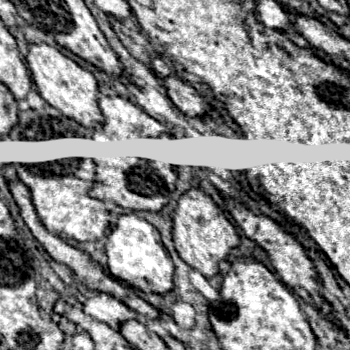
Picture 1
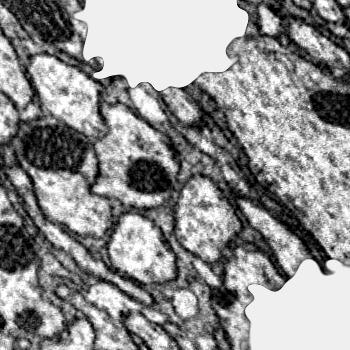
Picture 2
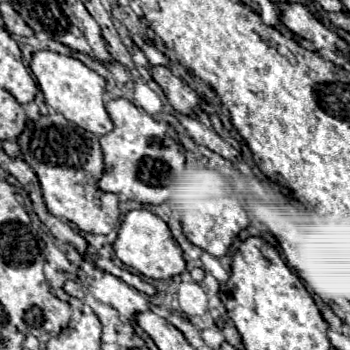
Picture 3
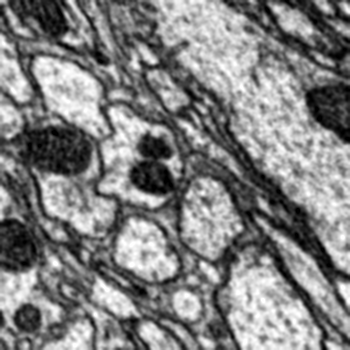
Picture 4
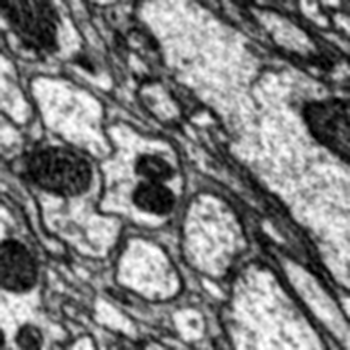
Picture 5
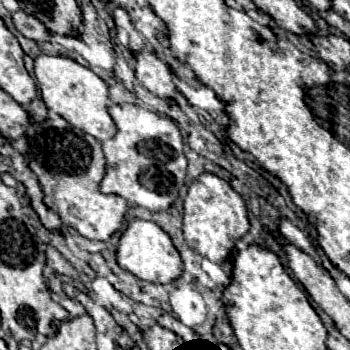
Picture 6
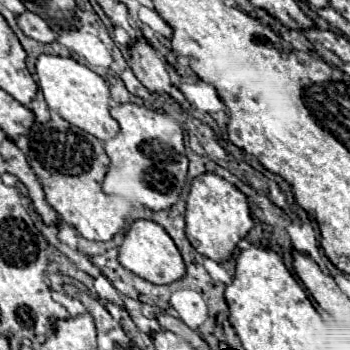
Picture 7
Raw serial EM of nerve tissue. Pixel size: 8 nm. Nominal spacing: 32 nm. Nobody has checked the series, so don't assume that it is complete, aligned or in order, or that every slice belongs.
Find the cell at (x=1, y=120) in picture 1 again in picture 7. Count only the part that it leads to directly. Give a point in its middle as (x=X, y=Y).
(x=14, y=118)

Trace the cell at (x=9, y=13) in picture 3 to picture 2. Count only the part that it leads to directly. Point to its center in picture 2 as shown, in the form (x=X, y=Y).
(x=13, y=28)

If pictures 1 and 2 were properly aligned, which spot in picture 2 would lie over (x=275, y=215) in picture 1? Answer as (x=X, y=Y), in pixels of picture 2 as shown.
(x=275, y=208)

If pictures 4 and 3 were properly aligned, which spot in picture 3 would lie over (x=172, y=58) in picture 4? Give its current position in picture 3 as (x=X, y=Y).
(x=174, y=53)

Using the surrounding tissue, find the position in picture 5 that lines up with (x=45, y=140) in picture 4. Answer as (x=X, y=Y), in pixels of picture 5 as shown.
(x=44, y=160)

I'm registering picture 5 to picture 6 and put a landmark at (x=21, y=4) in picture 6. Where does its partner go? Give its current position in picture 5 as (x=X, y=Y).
(x=18, y=25)

